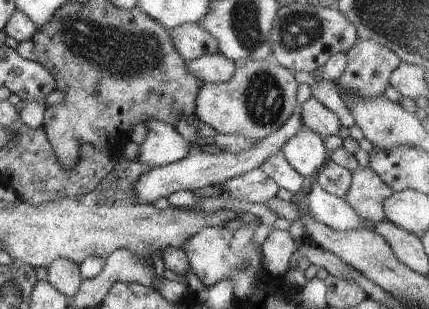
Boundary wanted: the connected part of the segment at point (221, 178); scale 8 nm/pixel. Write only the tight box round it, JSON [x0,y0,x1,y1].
[134,103,304,204]

